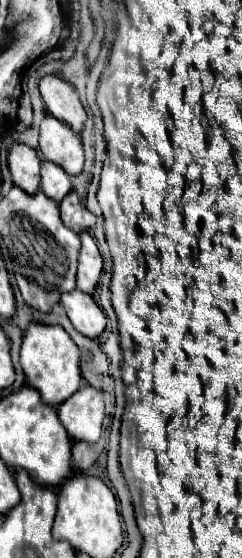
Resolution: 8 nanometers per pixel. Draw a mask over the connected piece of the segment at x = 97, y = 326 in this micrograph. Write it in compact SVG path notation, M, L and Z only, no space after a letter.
M75 289L71 293L63 293L61 303L63 303L73 327L79 333L83 333L85 337L91 337L91 339L95 339L97 335L103 333L105 315L89 293L83 293L79 289Z

